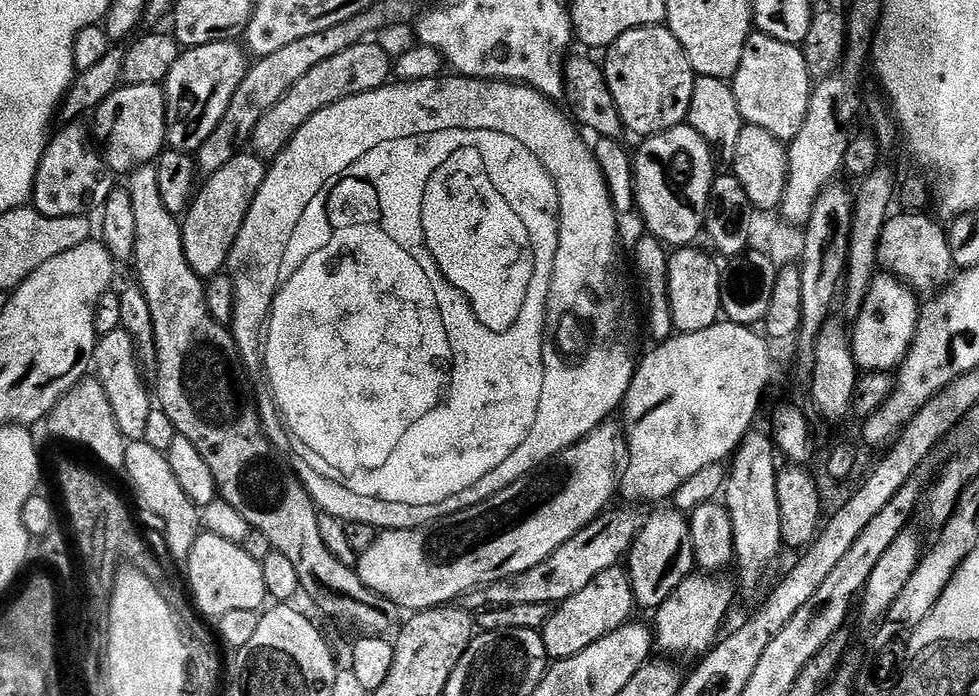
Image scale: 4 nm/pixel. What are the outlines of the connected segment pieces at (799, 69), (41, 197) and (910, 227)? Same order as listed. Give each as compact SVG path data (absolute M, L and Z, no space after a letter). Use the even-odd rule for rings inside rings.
M759 30L753 31L731 86L747 123L762 126L762 130L770 130L770 134L785 142L791 142L802 130L812 101L814 81L808 73L803 51L797 45L778 42Z
M68 128L60 137L49 143L47 152L44 153L44 162L40 165L40 175L34 189L34 207L44 216L71 216L91 217L92 212L99 213L111 199L114 189L117 187L112 172L108 169L106 161L100 157L100 152L92 144L87 144L88 136L80 128Z
M908 214L889 219L880 236L879 261L890 264L891 270L918 288L926 290L944 283L956 268L954 252L950 247L949 235L938 223L922 214Z

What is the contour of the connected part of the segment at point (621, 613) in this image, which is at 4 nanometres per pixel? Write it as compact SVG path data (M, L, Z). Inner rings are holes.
M613 570L600 577L596 583L574 594L555 609L542 628L542 639L549 657L563 662L582 654L612 632L624 627L633 619L632 607L638 601L632 592L632 581L623 571Z

